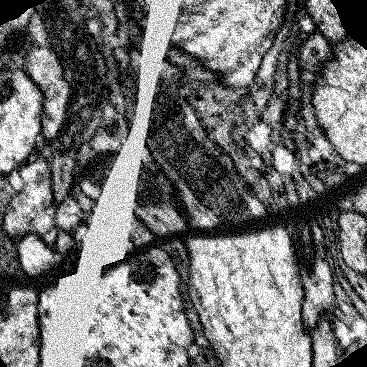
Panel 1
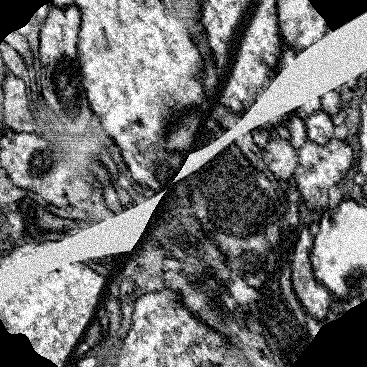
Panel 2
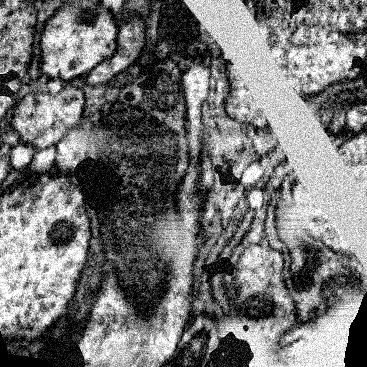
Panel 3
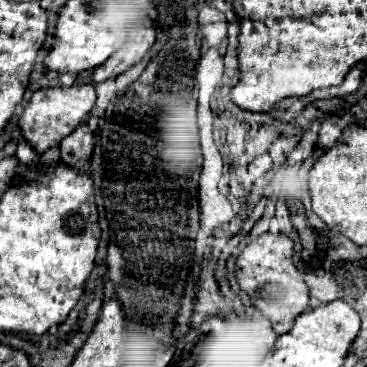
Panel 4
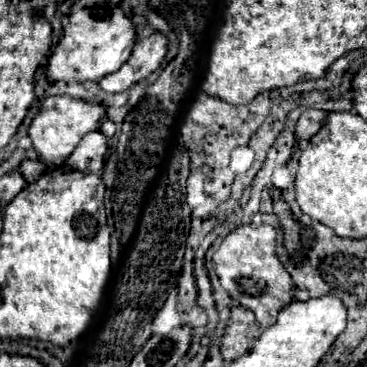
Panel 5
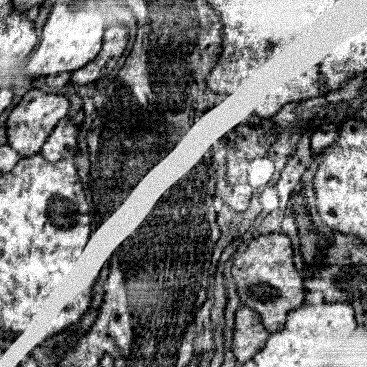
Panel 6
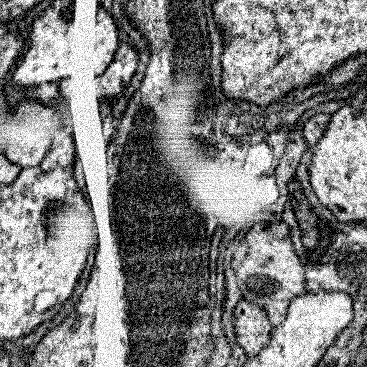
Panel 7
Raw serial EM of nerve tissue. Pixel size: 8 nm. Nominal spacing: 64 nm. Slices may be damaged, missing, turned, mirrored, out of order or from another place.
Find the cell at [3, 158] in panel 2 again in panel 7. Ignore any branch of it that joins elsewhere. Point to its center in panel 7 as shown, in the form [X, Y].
[270, 276]

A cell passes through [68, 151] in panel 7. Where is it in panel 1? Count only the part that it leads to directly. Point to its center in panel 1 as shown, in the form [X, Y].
[70, 215]

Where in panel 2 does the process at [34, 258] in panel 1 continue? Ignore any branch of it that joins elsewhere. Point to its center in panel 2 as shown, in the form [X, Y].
[319, 129]

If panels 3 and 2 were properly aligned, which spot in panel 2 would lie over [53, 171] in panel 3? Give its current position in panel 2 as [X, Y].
[282, 123]

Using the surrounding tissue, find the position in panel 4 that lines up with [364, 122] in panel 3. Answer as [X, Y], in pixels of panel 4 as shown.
[345, 135]

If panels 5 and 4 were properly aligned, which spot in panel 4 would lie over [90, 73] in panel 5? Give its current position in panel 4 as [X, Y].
[77, 69]

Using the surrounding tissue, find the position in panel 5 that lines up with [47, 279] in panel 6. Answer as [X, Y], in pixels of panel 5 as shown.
[73, 291]

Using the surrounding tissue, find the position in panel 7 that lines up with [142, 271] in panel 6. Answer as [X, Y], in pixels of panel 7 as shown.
[137, 261]

